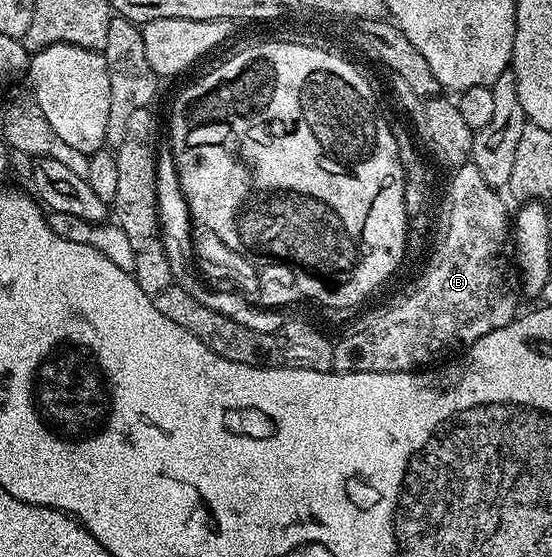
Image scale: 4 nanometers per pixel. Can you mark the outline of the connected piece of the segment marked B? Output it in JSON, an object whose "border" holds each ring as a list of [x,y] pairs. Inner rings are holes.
{"border":[[[466,163],[463,165],[458,165],[456,168],[452,170],[453,178],[449,181],[449,190],[445,193],[445,210],[441,213],[441,230],[436,230],[435,233],[435,240],[432,242],[431,248],[428,250],[427,253],[427,262],[429,261],[429,266],[426,267],[425,270],[421,273],[421,278],[417,281],[417,286],[414,287],[413,290],[410,291],[409,294],[406,295],[402,301],[397,301],[394,303],[390,309],[385,309],[382,311],[381,314],[378,315],[377,318],[374,319],[370,325],[365,325],[362,329],[357,329],[354,333],[349,333],[346,335],[345,338],[342,339],[340,342],[339,340],[333,346],[333,369],[339,373],[411,373],[417,370],[420,370],[422,367],[429,367],[432,366],[434,363],[440,362],[442,359],[440,357],[445,357],[448,353],[453,353],[452,355],[460,354],[462,351],[469,348],[469,346],[474,345],[476,341],[479,339],[483,339],[483,335],[491,335],[491,331],[499,331],[499,327],[507,327],[513,320],[518,316],[519,308],[517,309],[517,293],[518,290],[515,288],[515,269],[514,266],[511,264],[511,209],[509,213],[509,209],[505,206],[505,201],[501,198],[502,194],[498,192],[496,189],[492,189],[490,185],[487,183],[487,179],[483,179],[482,172],[479,171],[479,167],[475,167],[471,163]]]}

